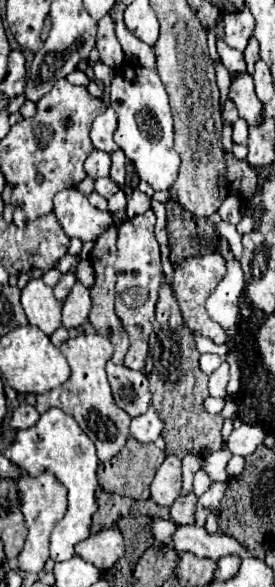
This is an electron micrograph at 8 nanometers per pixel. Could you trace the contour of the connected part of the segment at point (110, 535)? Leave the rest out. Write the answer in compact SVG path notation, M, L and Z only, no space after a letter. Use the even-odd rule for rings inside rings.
M118 528L100 530L76 546L76 554L100 570L108 570L124 554L122 534Z

